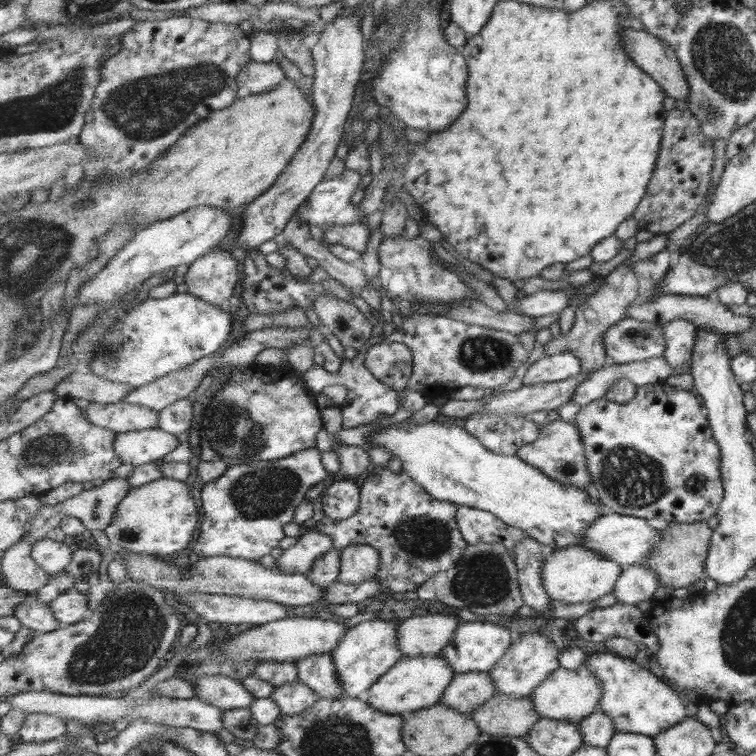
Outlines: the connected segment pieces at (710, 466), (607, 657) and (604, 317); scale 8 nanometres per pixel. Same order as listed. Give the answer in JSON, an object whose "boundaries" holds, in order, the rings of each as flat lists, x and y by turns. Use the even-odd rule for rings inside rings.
{"boundaries":[[[665,382,635,388,635,395,626,404,613,403,602,397,596,402,591,402,588,406,581,407,572,421,581,429,588,459,588,468,591,472,594,489,598,492,599,501,601,501,607,512,647,519,649,520,649,525,656,529,667,528,669,524,705,521,709,516,715,514,723,496,723,488,719,473,720,453,715,439,712,437,706,413,701,404,699,404,698,397,690,390,686,391,681,390,679,387,668,386]],[[606,647,589,654,584,662,601,681,599,709,611,717,615,732,653,737,681,721,685,716,685,707,690,706,665,680,659,680,649,669,640,668,633,660,619,657]],[[655,233,644,242,637,242,633,248,633,253,626,258,622,263,618,264,612,272,603,278,603,282,599,285,599,290,583,301,576,309,576,319,572,329,564,336,559,335,555,339,544,345,546,356,556,356,564,351,571,351,576,356,579,356,584,364,581,373,589,373,592,370,599,371,606,363,606,351,604,348,604,335,611,326,617,325,619,320,626,318,625,308,629,304,640,302,639,293,637,292,637,278,631,272,633,261,647,258,652,254,657,254,660,250,667,246,667,233]]]}

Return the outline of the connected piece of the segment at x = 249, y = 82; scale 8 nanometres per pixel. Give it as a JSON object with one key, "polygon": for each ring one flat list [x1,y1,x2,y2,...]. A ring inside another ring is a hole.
{"polygon":[[276,60,273,62,253,61,237,78,239,94,243,96,269,93,271,89,282,85,283,81,287,81,287,79,289,78,285,76]]}

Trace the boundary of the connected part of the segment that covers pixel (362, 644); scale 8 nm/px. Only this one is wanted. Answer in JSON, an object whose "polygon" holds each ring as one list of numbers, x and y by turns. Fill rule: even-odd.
{"polygon":[[374,618,361,621,347,630,339,646,331,652,339,671,339,681,343,685,343,697,359,697,405,657,399,647,399,624,401,619,389,621]]}

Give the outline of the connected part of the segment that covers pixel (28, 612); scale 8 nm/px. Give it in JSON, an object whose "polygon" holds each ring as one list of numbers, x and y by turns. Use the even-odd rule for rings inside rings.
{"polygon":[[35,595,19,604,13,614,21,619,23,625,33,629,36,634,54,632,54,630,64,626,63,622,57,619,55,611,49,605,41,602]]}

